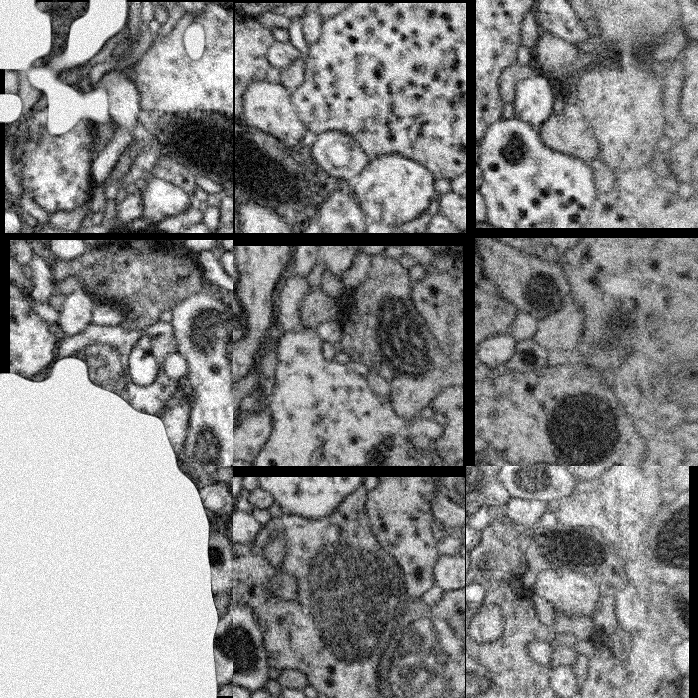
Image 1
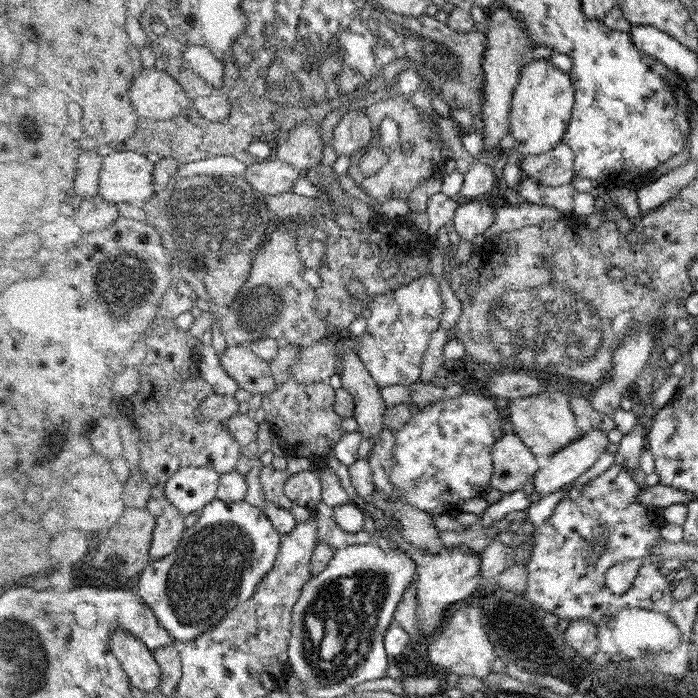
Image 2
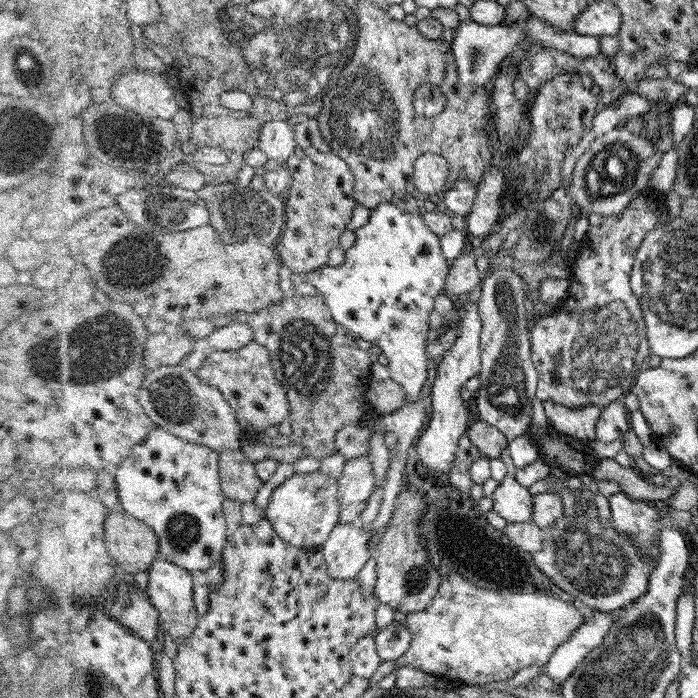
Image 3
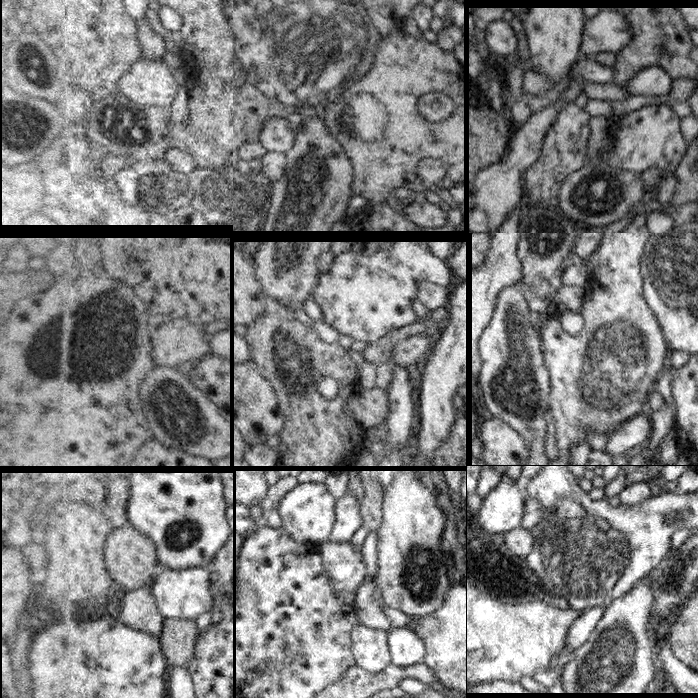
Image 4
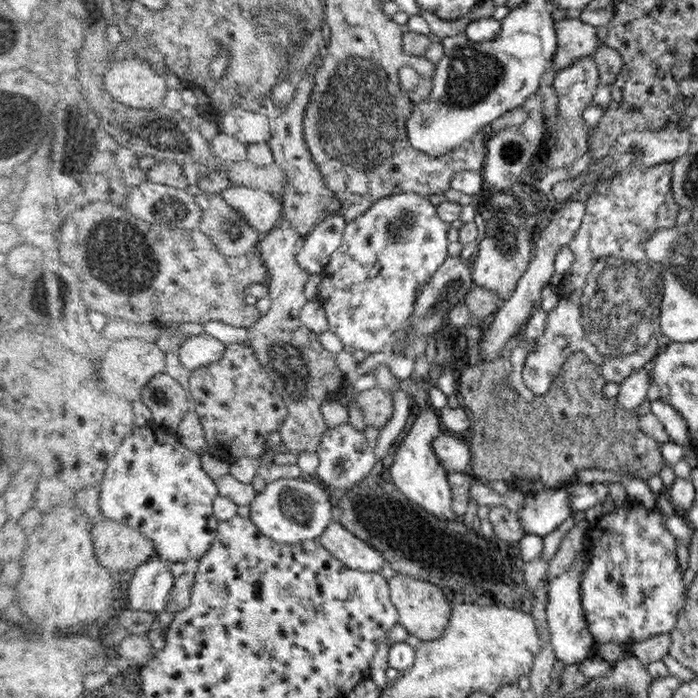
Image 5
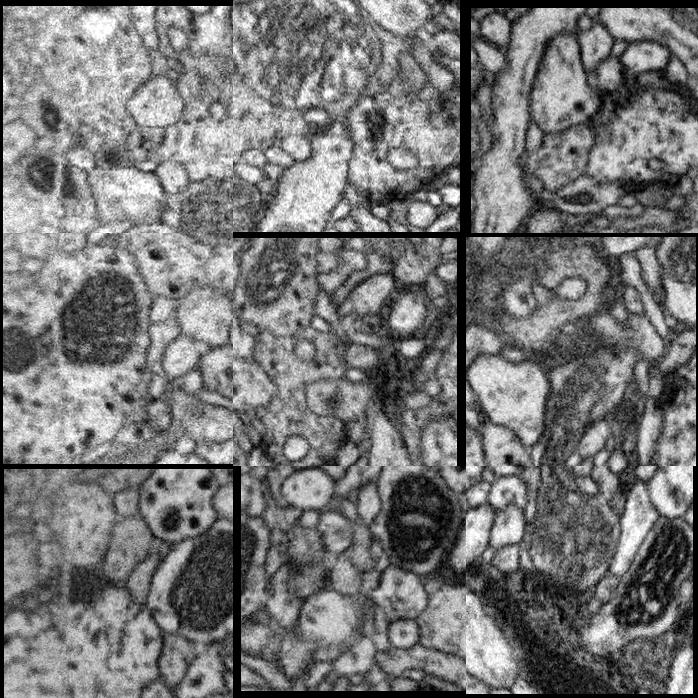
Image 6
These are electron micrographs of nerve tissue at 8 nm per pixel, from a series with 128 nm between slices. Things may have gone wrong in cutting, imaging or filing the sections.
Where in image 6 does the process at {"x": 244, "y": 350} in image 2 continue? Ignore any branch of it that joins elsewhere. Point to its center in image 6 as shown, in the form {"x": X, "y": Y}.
{"x": 238, "y": 384}

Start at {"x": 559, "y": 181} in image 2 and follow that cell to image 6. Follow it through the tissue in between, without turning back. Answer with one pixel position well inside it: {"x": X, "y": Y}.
{"x": 563, "y": 157}

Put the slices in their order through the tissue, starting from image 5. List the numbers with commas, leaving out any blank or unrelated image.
5, 1, 3, 4, 6, 2

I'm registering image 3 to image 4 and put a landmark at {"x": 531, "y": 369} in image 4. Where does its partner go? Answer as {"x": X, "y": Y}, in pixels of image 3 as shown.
{"x": 522, "y": 372}

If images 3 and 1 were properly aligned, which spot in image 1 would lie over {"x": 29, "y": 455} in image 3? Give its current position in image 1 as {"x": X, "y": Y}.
{"x": 673, "y": 207}

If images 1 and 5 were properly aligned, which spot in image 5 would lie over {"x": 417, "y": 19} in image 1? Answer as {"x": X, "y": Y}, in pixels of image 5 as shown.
{"x": 265, "y": 676}

